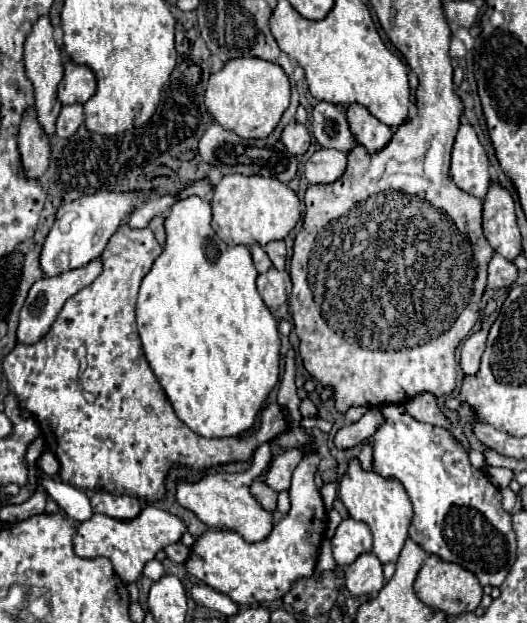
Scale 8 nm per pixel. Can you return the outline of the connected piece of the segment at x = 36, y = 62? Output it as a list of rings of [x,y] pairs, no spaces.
[[[42,16],[34,24],[34,28],[32,28],[32,32],[30,32],[28,40],[26,40],[26,46],[24,46],[24,66],[26,66],[26,76],[28,76],[28,80],[34,86],[36,120],[44,128],[44,132],[48,136],[54,136],[56,134],[56,118],[58,118],[60,108],[62,108],[60,100],[56,98],[56,86],[58,86],[58,80],[62,80],[62,52],[60,52],[60,48],[54,42],[52,24],[50,24],[48,16]]]

